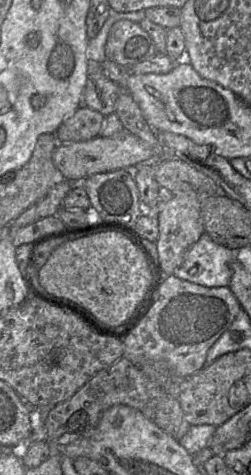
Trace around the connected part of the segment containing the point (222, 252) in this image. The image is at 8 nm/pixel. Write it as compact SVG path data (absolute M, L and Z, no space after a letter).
M203 233L186 252L182 265L174 275L209 288L227 287L232 276L231 264L235 259L235 250L217 244Z

